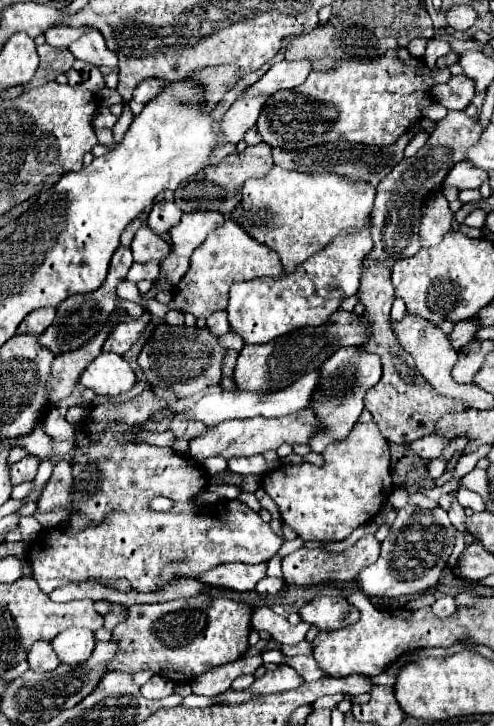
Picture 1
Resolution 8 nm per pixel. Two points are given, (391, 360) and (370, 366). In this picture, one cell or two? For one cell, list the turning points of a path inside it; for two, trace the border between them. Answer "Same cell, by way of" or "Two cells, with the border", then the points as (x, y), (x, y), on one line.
Two cells, with the border (360, 347), (363, 351), (377, 354), (380, 357), (383, 368), (383, 374), (378, 384), (366, 392), (365, 408)

